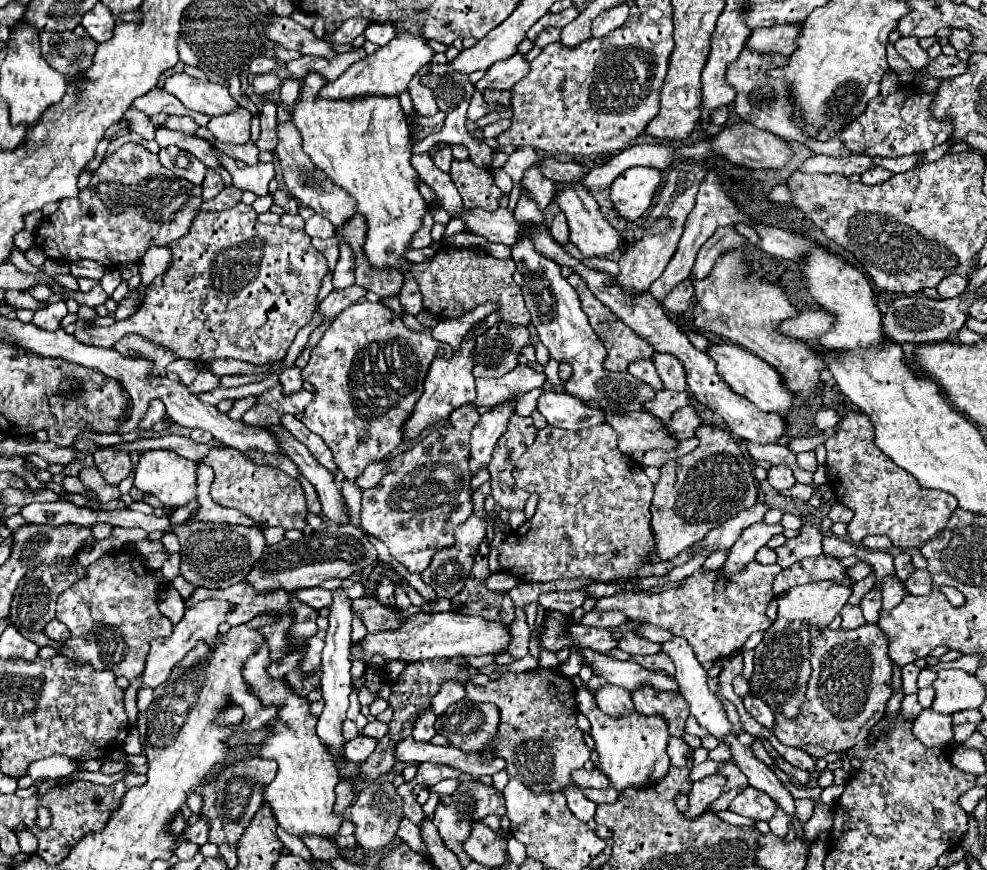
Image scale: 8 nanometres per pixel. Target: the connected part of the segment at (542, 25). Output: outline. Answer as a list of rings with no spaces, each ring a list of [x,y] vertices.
[[[570,7],[570,9],[564,9],[564,11],[560,11],[560,13],[546,13],[540,21],[536,21],[530,29],[528,29],[528,35],[526,35],[526,39],[530,39],[530,41],[534,41],[536,37],[538,37],[538,33],[542,31],[542,29],[546,29],[546,27],[566,27],[570,21],[574,21],[576,17],[578,17],[578,9],[576,7]]]

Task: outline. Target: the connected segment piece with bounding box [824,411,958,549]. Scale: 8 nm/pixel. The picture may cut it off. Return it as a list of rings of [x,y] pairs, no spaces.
[[[850,411],[838,421],[834,435],[824,443],[828,451],[828,485],[836,501],[854,511],[854,519],[848,523],[848,537],[860,543],[866,535],[886,535],[896,547],[922,547],[948,523],[950,513],[958,507],[956,497],[938,489],[920,487],[918,481],[892,463],[872,439],[870,419],[864,413]]]

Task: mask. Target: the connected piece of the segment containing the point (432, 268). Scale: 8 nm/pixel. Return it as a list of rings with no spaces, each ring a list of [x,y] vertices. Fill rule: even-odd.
[[[440,247],[436,255],[426,263],[416,263],[412,275],[418,281],[424,309],[434,313],[440,319],[460,319],[466,313],[474,311],[486,301],[496,303],[496,313],[506,323],[528,325],[528,309],[524,305],[520,287],[512,279],[516,267],[512,259],[496,259],[486,255],[484,249],[458,249],[458,247]]]

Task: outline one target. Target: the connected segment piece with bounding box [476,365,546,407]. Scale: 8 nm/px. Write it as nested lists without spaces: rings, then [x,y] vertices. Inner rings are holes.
[[[518,365],[498,379],[476,379],[476,405],[496,407],[504,401],[518,401],[528,391],[542,387],[544,381],[546,375],[534,371],[528,365]]]

